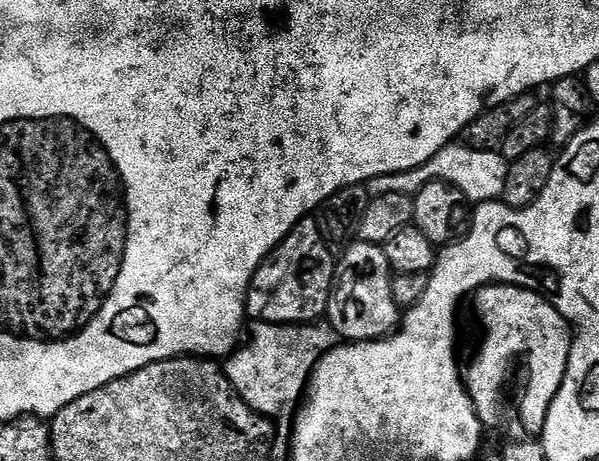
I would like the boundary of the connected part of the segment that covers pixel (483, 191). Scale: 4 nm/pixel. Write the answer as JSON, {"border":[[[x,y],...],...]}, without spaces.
{"border":[[[461,144],[445,146],[432,160],[425,162],[420,168],[412,168],[408,172],[399,174],[385,174],[379,178],[373,178],[368,184],[368,189],[373,197],[379,198],[388,192],[400,192],[413,195],[424,188],[429,182],[447,182],[457,188],[467,203],[499,201],[504,192],[504,180],[508,180],[508,168],[510,163],[506,161],[498,150],[477,150]]]}

